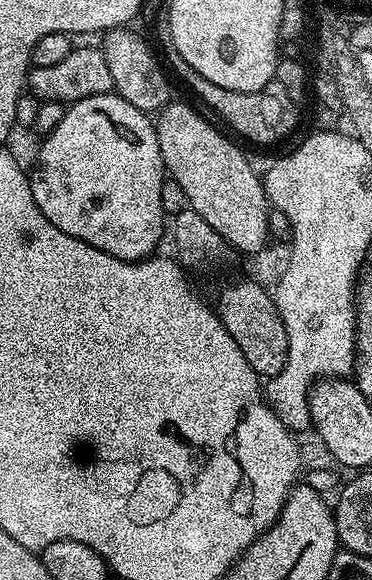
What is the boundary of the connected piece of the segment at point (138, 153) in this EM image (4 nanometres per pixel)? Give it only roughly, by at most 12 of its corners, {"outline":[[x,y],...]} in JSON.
{"outline":[[68,104],[29,184],[43,217],[124,263],[167,216],[154,120]]}

